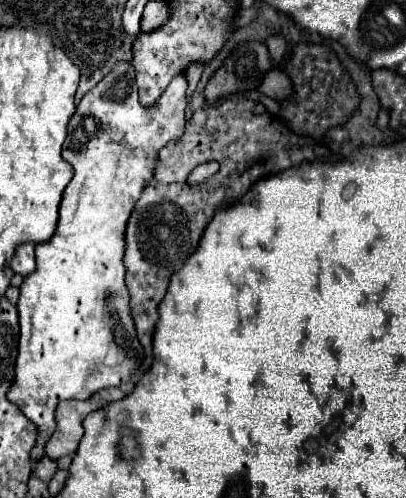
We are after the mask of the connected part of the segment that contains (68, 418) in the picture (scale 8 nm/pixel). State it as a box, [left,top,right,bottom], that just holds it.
[46,388,124,460]

